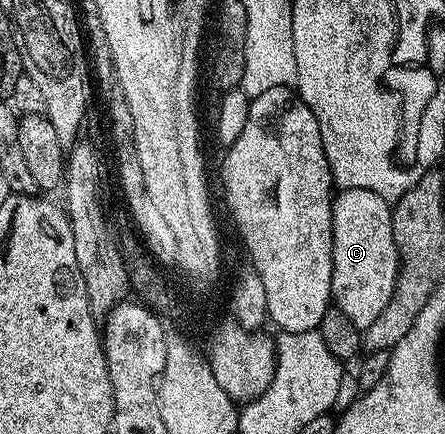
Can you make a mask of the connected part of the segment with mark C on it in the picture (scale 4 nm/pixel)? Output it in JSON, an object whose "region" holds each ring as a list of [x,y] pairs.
{"region":[[[343,188],[332,200],[332,303],[335,310],[346,313],[346,317],[350,317],[350,321],[354,321],[354,325],[358,328],[366,329],[370,325],[374,325],[374,320],[380,316],[382,309],[386,309],[386,305],[390,305],[390,297],[394,293],[394,285],[396,284],[396,274],[399,272],[400,256],[396,254],[396,246],[394,245],[392,207],[389,200],[384,199],[378,193],[370,193],[370,189]]]}

